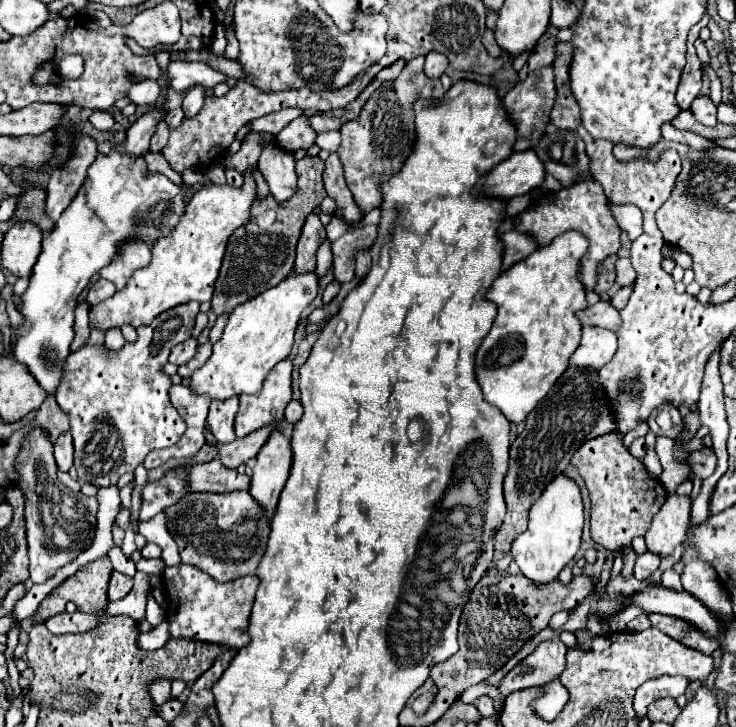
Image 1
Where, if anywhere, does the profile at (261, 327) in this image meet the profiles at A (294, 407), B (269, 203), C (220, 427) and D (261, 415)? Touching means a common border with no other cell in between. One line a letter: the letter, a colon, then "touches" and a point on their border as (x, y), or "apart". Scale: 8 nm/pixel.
A: apart
B: touches (259, 294)
C: touches (224, 399)
D: touches (264, 379)

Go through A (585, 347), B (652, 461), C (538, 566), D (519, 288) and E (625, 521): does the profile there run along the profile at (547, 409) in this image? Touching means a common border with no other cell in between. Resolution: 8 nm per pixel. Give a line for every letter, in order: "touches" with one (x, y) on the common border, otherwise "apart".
A: touches (583, 368)
B: apart
C: touches (529, 510)
D: touches (546, 395)
E: touches (586, 441)

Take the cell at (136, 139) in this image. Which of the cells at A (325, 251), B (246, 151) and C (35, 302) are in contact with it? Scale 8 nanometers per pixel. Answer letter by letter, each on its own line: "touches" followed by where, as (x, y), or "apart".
A: apart
B: apart
C: touches (128, 152)

